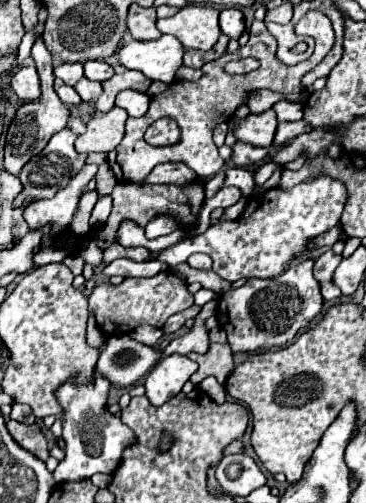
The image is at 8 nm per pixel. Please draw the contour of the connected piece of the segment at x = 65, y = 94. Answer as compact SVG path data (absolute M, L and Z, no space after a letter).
M55 80L55 92L57 92L57 96L67 104L67 106L73 106L73 104L79 104L81 102L81 98L79 98L79 94L75 92L75 88L73 86L67 86L63 80Z

